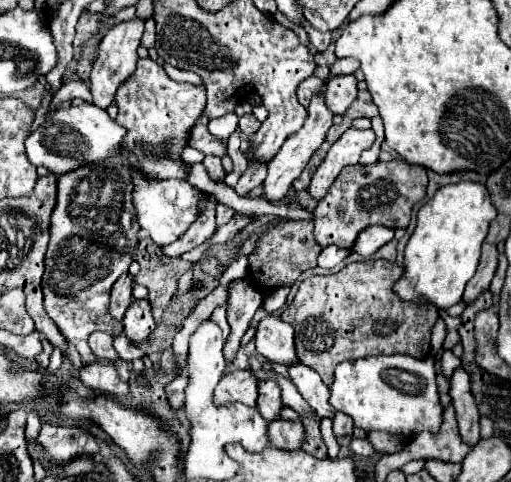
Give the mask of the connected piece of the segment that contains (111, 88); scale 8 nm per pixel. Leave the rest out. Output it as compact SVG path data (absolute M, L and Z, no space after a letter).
M135 18L131 22L121 22L117 26L109 28L107 36L103 38L103 42L99 46L99 54L97 54L97 60L93 64L91 78L89 78L89 90L91 90L91 96L93 96L91 104L95 104L99 108L107 108L113 102L113 96L115 96L115 90L119 88L119 84L125 82L133 74L135 64L139 60L137 48L139 48L139 42L141 42L143 26L145 26L145 22Z

